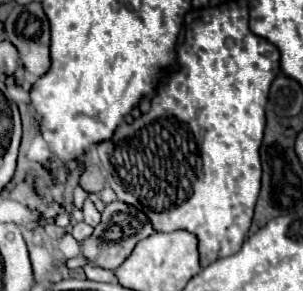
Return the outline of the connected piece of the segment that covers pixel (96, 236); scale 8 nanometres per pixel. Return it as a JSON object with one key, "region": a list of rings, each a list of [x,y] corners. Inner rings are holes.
{"region":[[[113,201],[113,203],[109,203],[109,205],[105,205],[105,209],[103,209],[103,213],[101,213],[101,221],[99,221],[99,225],[93,229],[91,237],[87,237],[87,239],[81,243],[81,253],[83,253],[83,257],[85,257],[91,265],[115,271],[115,269],[125,261],[125,257],[133,251],[133,247],[135,247],[141,239],[145,239],[145,237],[149,237],[149,235],[153,235],[153,233],[155,233],[155,229],[153,229],[151,221],[147,219],[147,215],[145,215],[143,211],[139,211],[139,209],[131,207],[131,205],[125,205],[123,201]]]}

